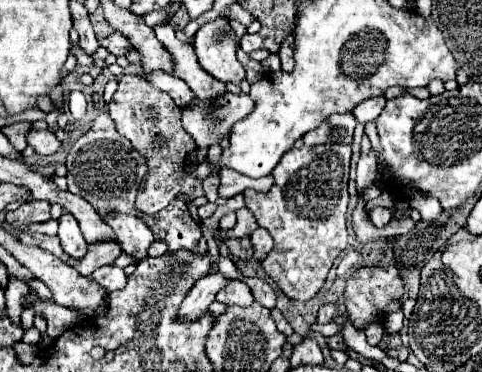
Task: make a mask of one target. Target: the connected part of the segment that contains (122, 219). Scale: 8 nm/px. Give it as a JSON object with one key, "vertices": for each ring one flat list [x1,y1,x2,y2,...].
{"vertices":[[104,213,102,219,114,229,122,249,128,255,134,255,138,261,146,257,146,251,154,241,154,235,142,219,134,215,122,215,122,213]]}

